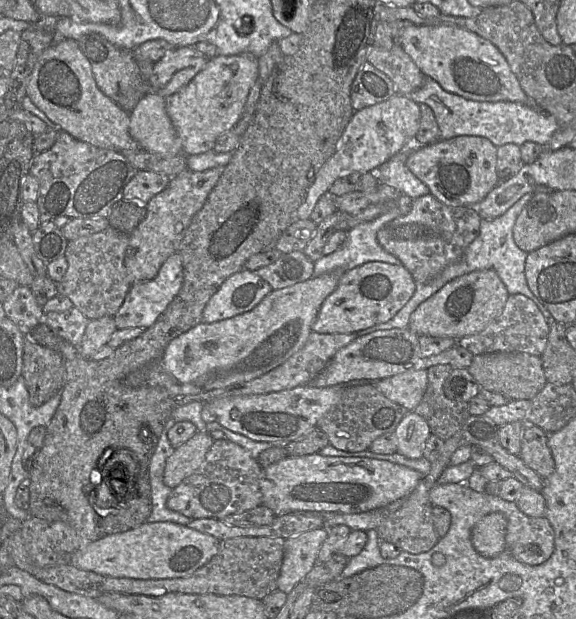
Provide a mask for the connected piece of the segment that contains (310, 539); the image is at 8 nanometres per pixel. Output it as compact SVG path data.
M320 528L288 538L278 578L278 589L288 594L317 564L321 545L330 528Z

